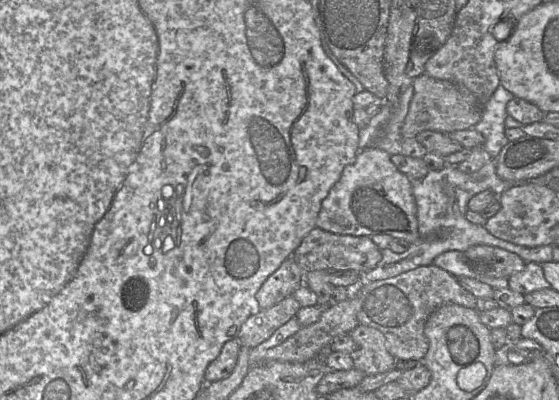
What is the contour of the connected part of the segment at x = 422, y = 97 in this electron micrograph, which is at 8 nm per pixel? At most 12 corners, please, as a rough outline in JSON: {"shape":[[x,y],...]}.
{"shape":[[423,73],[401,128],[474,128],[483,105],[470,91]]}

